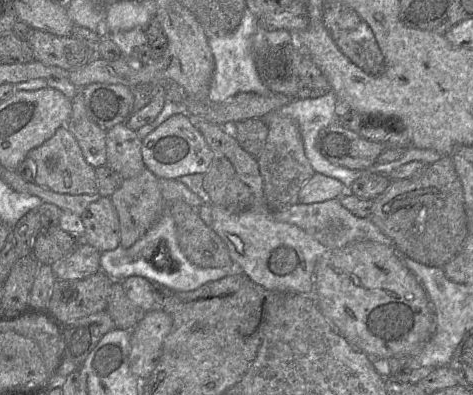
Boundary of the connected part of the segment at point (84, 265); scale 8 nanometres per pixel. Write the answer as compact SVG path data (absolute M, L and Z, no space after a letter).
M81 240L79 248L52 269L59 280L79 280L100 270L100 256L101 252Z

